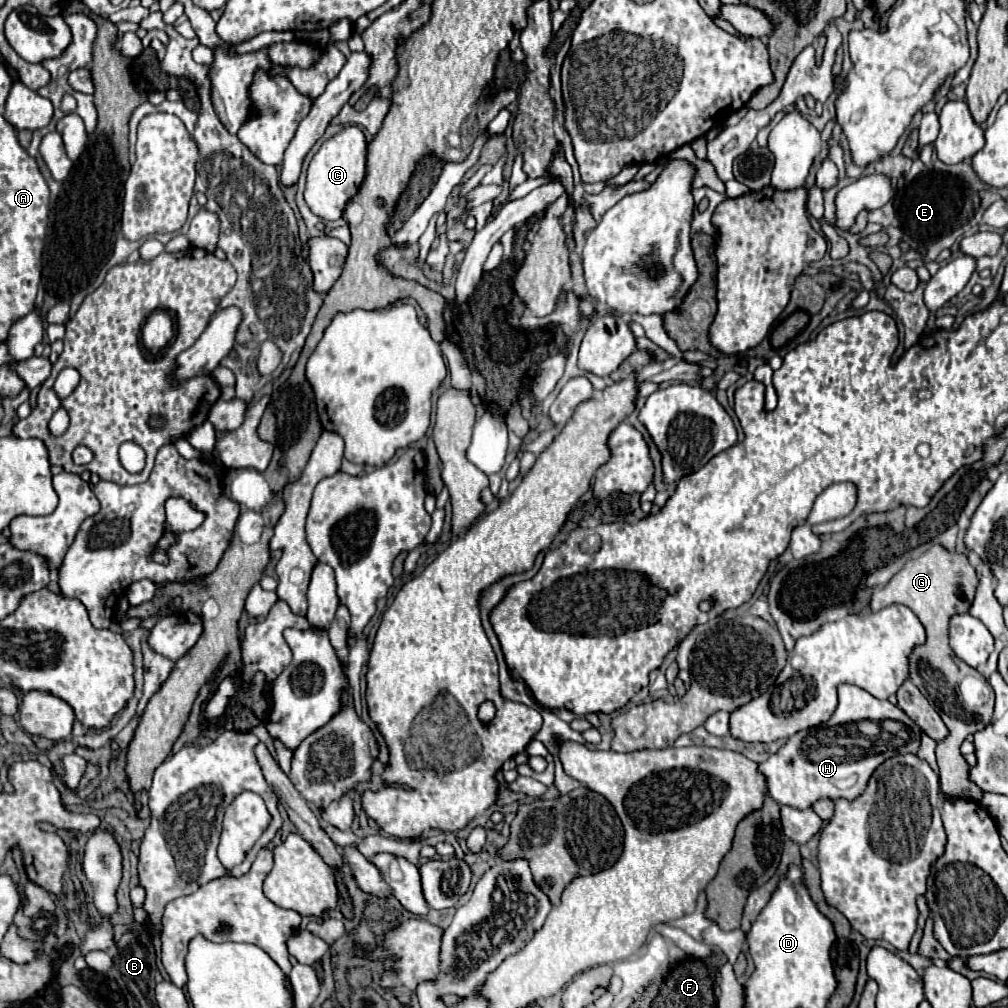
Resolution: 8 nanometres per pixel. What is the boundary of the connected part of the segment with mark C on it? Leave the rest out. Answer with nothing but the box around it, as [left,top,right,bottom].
[305,126,367,222]

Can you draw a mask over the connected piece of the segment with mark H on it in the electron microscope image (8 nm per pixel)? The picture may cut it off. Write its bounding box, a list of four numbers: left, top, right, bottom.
[759,684,921,810]

